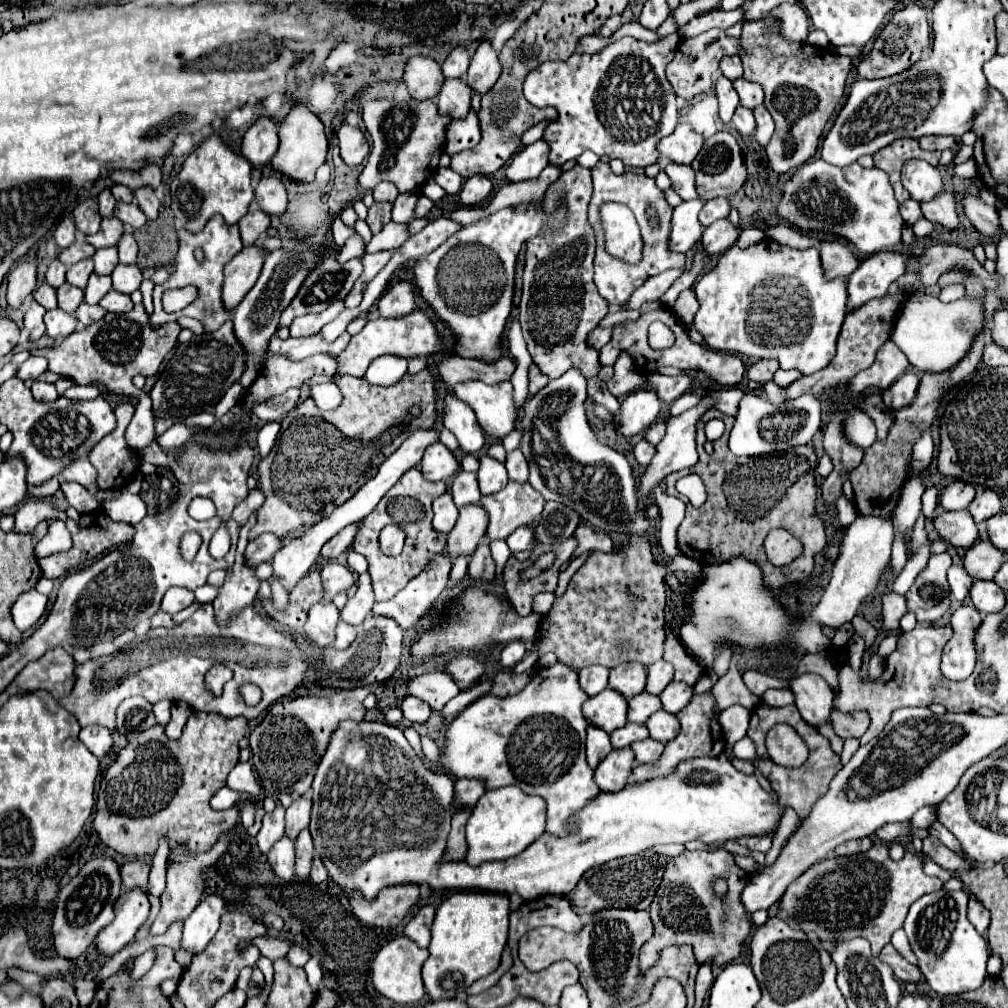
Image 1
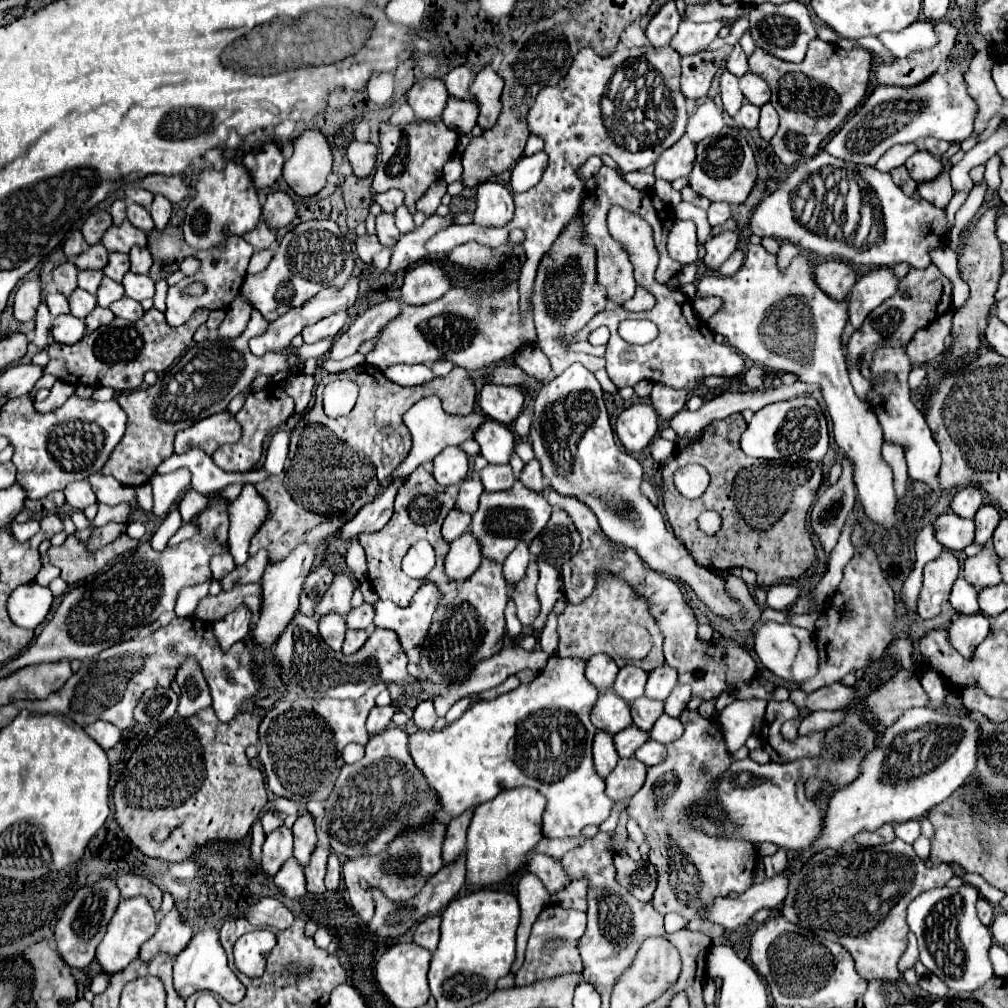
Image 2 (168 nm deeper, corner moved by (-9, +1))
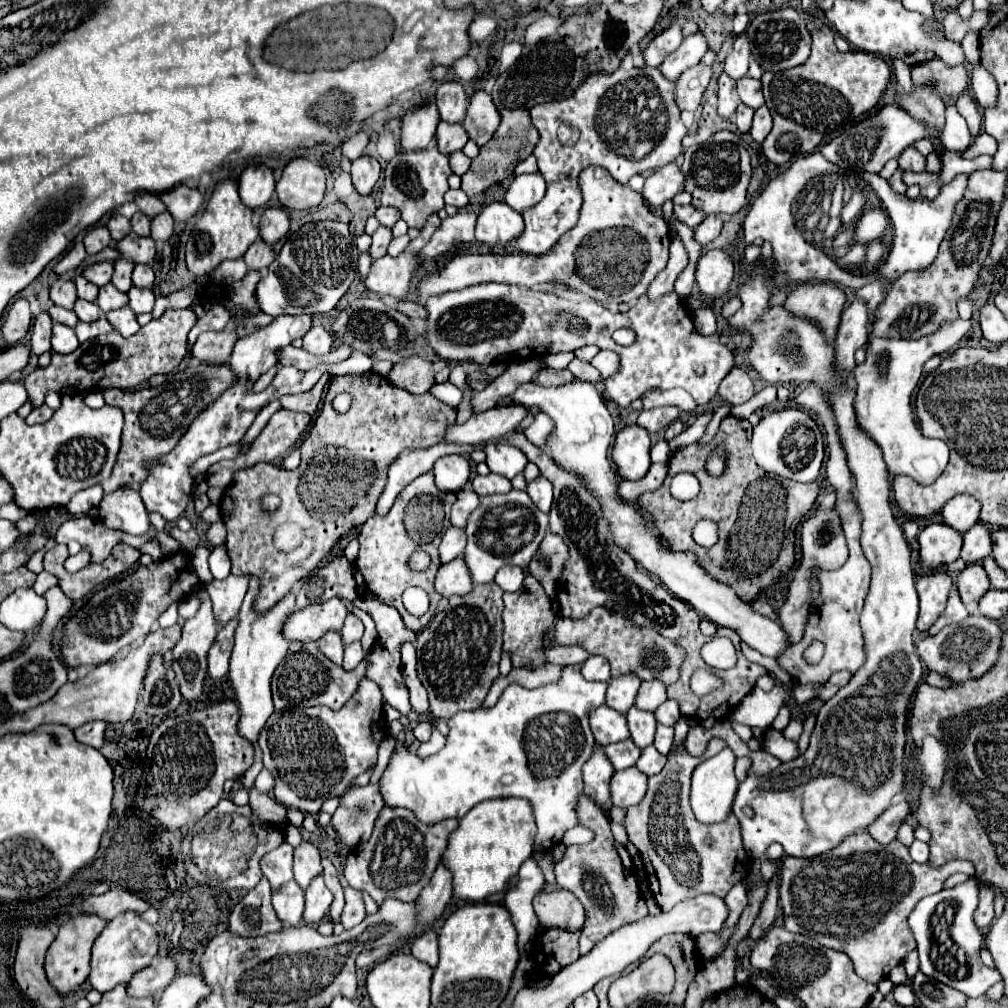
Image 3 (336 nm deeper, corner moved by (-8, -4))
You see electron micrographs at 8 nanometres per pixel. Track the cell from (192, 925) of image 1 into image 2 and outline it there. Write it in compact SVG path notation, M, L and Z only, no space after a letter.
M203 928L201 932L197 932L191 942L183 948L183 952L175 958L175 966L173 966L173 984L175 990L181 998L187 998L195 992L201 990L211 990L221 994L227 1002L239 1002L245 996L245 986L239 982L239 978L235 976L235 972L227 966L227 956L223 946L219 944L219 930L217 928Z

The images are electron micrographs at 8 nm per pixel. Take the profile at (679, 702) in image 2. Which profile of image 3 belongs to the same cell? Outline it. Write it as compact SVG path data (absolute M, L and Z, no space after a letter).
M668 699L668 701L664 701L664 703L654 711L654 715L656 715L656 721L658 721L660 725L674 727L674 725L676 725L676 721L680 719L678 703L676 703L674 699Z

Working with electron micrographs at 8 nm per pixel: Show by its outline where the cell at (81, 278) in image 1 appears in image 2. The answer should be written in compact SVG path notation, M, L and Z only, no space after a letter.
M81 270L79 272L79 288L95 294L101 284L101 278L103 278L101 270Z

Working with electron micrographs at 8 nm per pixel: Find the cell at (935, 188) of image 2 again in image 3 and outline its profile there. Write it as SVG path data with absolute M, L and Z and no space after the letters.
M902 171L902 179L904 179L904 183L908 187L910 185L918 185L920 187L920 195L928 197L928 199L934 199L938 195L938 191L940 191L938 175L934 175L934 173L926 173L926 171L920 171L920 173Z

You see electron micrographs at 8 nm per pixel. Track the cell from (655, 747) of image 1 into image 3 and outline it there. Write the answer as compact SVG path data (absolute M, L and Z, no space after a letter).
M650 745L650 747L646 747L646 749L642 749L642 755L640 755L640 759L636 761L636 767L638 767L638 771L642 771L644 775L656 775L656 773L660 773L662 769L664 769L664 765L666 765L666 757L664 755L660 755L658 751L656 751L656 747L654 745Z

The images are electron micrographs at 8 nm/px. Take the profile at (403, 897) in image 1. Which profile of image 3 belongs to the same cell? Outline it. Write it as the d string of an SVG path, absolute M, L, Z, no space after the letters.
M384 807L376 819L372 837L352 849L344 869L346 881L360 891L366 891L378 905L388 899L414 901L430 881L458 819L444 819L436 825L422 825L414 813L398 807Z

